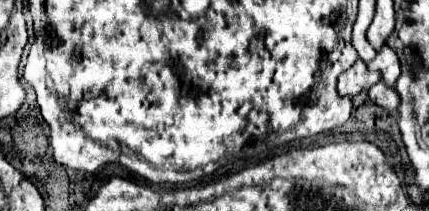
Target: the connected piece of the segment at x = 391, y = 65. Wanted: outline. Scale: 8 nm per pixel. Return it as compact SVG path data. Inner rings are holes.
M383 45L383 47L377 51L375 59L373 59L371 63L367 63L367 67L369 67L371 71L379 69L381 75L383 75L383 81L385 81L387 85L395 85L395 81L397 81L397 77L399 77L399 73L401 73L399 57L397 57L397 53L395 53L389 45Z

